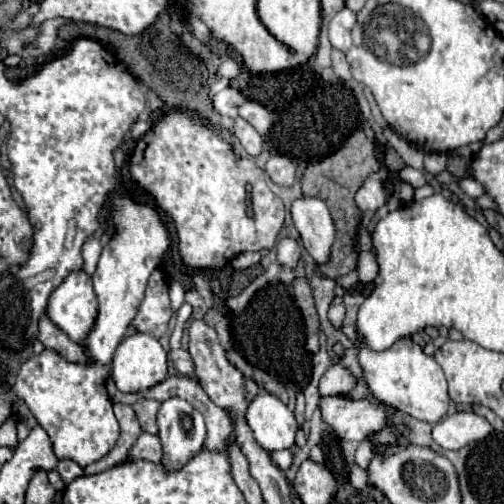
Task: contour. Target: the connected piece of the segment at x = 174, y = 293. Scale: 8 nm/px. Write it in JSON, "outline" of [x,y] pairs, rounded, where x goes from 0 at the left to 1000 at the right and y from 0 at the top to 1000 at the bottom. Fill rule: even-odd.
{"outline":[[[341,558],[335,567],[335,589],[339,613],[349,621],[367,599],[367,575],[361,563],[351,558]]]}

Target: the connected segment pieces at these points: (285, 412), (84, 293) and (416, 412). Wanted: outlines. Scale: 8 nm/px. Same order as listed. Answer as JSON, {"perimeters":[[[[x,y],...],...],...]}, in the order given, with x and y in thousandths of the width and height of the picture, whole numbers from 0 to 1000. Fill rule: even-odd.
{"perimeters":[[[[532,778],[504,786],[488,810],[488,837],[524,893],[544,897],[583,885],[591,837],[571,806],[548,786]]],[[[147,536],[99,587],[91,623],[143,679],[167,683],[194,627],[183,552],[167,536]]],[[[813,671],[790,675],[778,690],[762,698],[738,698],[722,683],[714,687],[714,726],[722,730],[726,758],[734,774],[762,794],[766,802],[794,810],[810,817],[813,825],[865,841],[873,829],[889,817],[889,774],[885,774],[885,750],[877,730],[857,706],[845,706],[829,683],[821,683]]]]}

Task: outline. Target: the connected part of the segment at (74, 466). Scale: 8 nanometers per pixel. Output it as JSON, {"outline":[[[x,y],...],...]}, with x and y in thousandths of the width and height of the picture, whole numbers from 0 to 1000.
{"outline":[[[135,909],[115,913],[111,933],[119,937],[119,944],[123,944],[123,952],[127,952],[131,960],[139,960],[147,948],[167,940],[167,933],[153,919],[149,919],[147,913],[135,913]]]}

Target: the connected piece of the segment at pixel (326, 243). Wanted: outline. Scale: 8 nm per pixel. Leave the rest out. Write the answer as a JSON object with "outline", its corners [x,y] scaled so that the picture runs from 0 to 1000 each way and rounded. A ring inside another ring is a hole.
{"outline":[[[595,393],[579,405],[579,437],[615,508],[631,524],[651,520],[667,464],[651,409],[639,397]]]}

